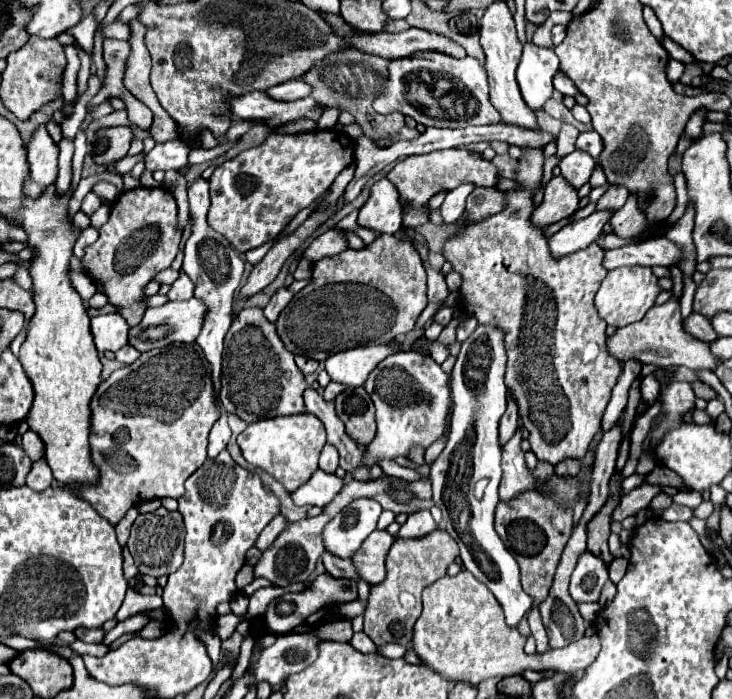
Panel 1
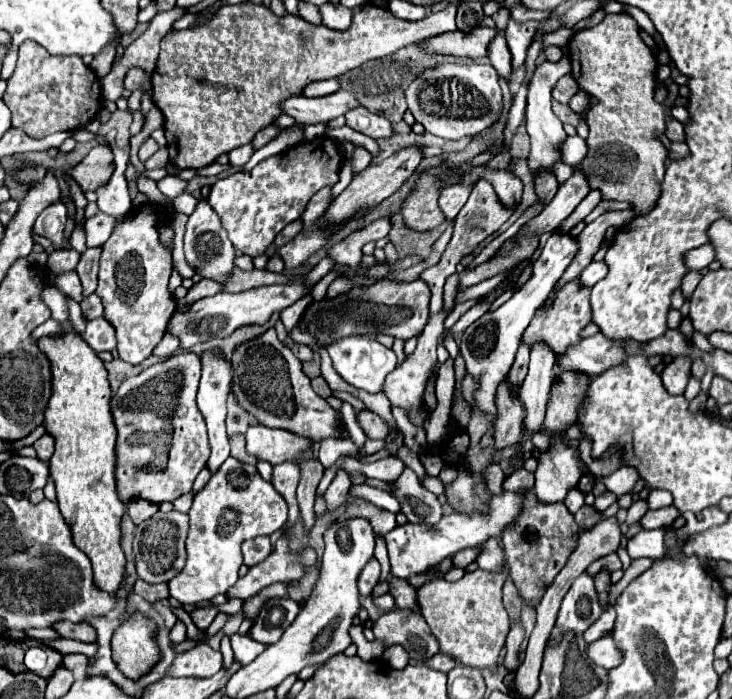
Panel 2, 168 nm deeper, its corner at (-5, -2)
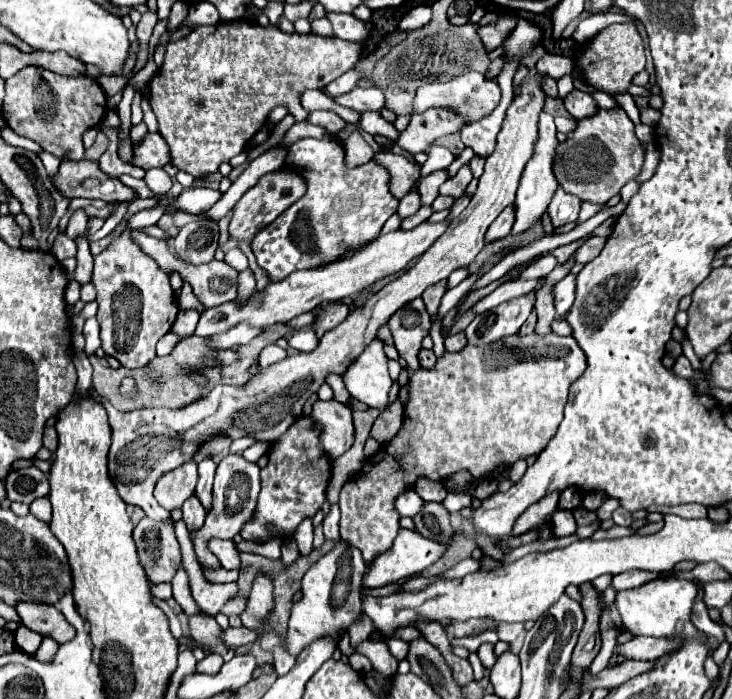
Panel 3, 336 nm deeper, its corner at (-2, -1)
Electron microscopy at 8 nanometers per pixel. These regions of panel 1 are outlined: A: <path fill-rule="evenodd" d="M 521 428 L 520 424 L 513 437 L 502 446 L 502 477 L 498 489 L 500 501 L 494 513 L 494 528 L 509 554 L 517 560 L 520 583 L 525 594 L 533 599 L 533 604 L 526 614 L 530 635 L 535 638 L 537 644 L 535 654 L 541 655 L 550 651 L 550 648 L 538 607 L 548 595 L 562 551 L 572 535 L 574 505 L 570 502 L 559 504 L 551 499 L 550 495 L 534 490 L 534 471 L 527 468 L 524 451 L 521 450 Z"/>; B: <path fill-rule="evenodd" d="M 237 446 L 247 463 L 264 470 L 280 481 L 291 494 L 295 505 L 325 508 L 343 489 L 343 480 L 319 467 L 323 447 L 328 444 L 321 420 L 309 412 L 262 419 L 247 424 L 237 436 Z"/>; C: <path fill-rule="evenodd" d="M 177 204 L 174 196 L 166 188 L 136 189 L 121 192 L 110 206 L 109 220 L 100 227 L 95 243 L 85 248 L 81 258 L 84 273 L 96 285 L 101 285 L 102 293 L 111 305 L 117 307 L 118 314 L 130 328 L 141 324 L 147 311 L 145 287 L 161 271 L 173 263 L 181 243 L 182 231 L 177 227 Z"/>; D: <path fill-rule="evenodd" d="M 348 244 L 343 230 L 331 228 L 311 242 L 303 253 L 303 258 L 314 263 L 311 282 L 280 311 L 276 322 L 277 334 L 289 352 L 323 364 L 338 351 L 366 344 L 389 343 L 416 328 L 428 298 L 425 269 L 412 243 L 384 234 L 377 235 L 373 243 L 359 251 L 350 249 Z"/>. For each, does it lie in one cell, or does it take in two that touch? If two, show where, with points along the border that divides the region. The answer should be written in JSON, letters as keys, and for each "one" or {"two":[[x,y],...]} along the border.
{"A":{"two":[[533,490],[526,489],[509,499],[500,500]]},"B":{"two":[[320,468],[306,482],[291,494]]},"C":"one","D":{"two":[[348,248],[338,254],[320,258],[314,263]]}}

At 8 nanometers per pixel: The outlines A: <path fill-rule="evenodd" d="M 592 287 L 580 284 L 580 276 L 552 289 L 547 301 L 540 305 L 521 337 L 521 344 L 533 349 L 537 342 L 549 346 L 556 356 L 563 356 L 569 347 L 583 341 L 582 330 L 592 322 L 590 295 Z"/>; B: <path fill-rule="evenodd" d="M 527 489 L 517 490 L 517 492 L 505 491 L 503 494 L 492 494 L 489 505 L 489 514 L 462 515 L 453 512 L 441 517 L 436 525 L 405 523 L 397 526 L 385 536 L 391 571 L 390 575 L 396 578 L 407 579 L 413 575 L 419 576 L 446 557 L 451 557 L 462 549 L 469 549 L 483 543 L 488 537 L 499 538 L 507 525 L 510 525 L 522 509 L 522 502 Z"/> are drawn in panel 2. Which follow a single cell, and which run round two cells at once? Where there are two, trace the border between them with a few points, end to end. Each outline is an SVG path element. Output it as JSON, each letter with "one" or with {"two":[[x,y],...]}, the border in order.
{"A":"one","B":"one"}

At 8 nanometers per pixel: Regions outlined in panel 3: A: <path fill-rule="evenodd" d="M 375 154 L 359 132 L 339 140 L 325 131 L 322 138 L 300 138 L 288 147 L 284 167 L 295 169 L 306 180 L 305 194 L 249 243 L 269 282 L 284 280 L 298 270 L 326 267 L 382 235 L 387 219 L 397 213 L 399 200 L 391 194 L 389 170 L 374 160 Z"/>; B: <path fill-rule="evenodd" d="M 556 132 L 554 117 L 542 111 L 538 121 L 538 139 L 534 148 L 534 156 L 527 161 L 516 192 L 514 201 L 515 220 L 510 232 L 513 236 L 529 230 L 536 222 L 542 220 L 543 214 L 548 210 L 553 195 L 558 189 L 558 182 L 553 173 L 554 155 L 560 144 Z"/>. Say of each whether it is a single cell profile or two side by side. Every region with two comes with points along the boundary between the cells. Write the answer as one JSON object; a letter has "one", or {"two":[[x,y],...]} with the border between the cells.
{"A":{"two":[[342,140],[344,162],[349,167],[355,167],[371,158],[373,159]]},"B":"one"}

